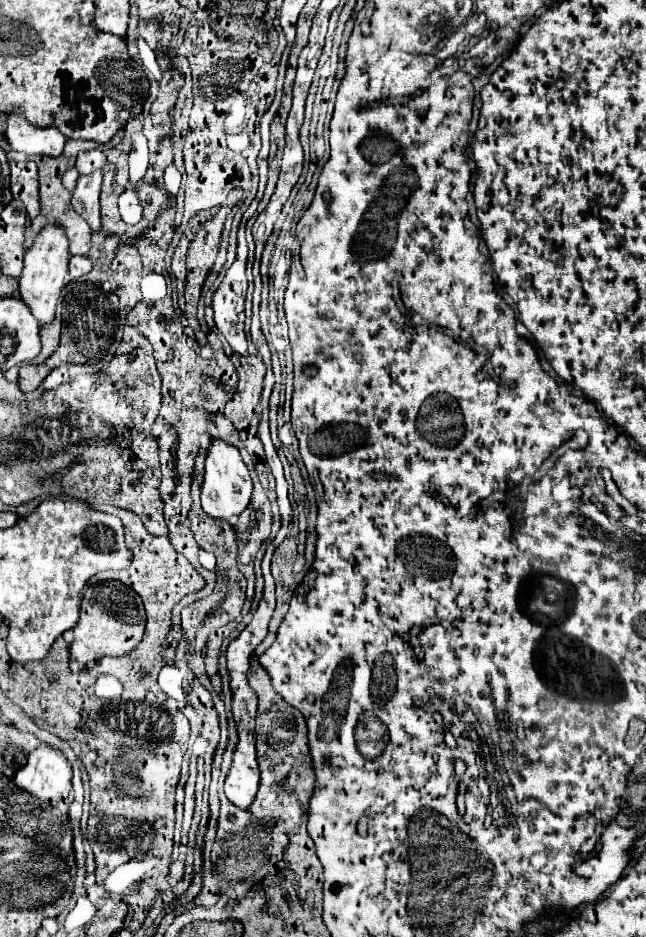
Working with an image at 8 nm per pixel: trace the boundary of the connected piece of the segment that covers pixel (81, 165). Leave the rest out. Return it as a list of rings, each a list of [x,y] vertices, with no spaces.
[[[87,150],[87,152],[79,152],[75,168],[79,170],[79,174],[91,174],[91,172],[103,168],[105,162],[107,162],[107,158],[101,150]]]

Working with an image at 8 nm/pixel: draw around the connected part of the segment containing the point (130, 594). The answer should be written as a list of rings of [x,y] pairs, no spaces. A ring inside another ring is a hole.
[[[117,580],[87,584],[83,590],[81,614],[73,632],[75,632],[75,640],[71,644],[71,660],[69,660],[69,668],[73,672],[81,672],[89,662],[99,660],[103,656],[131,654],[141,642],[145,632],[143,602],[133,588]]]

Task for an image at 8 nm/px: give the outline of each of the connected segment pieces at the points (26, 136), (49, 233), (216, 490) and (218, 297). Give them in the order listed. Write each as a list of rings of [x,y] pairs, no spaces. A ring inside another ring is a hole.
[[[9,114],[9,126],[5,136],[13,150],[25,154],[57,158],[57,154],[61,154],[65,146],[65,136],[61,134],[61,130],[57,130],[57,126],[33,126],[21,114]]]
[[[45,226],[39,232],[35,244],[25,252],[23,274],[19,278],[19,298],[29,306],[31,314],[37,318],[41,326],[49,324],[55,316],[55,306],[65,286],[67,262],[69,262],[69,242],[59,226]]]
[[[213,440],[205,458],[205,482],[201,486],[201,506],[205,514],[213,520],[229,522],[233,516],[239,516],[249,506],[251,488],[253,482],[245,462],[241,460],[239,450],[221,440]]]
[[[239,230],[237,260],[233,262],[233,270],[227,272],[225,280],[215,292],[213,312],[215,312],[217,330],[227,338],[233,352],[245,356],[247,340],[241,322],[241,230]]]

